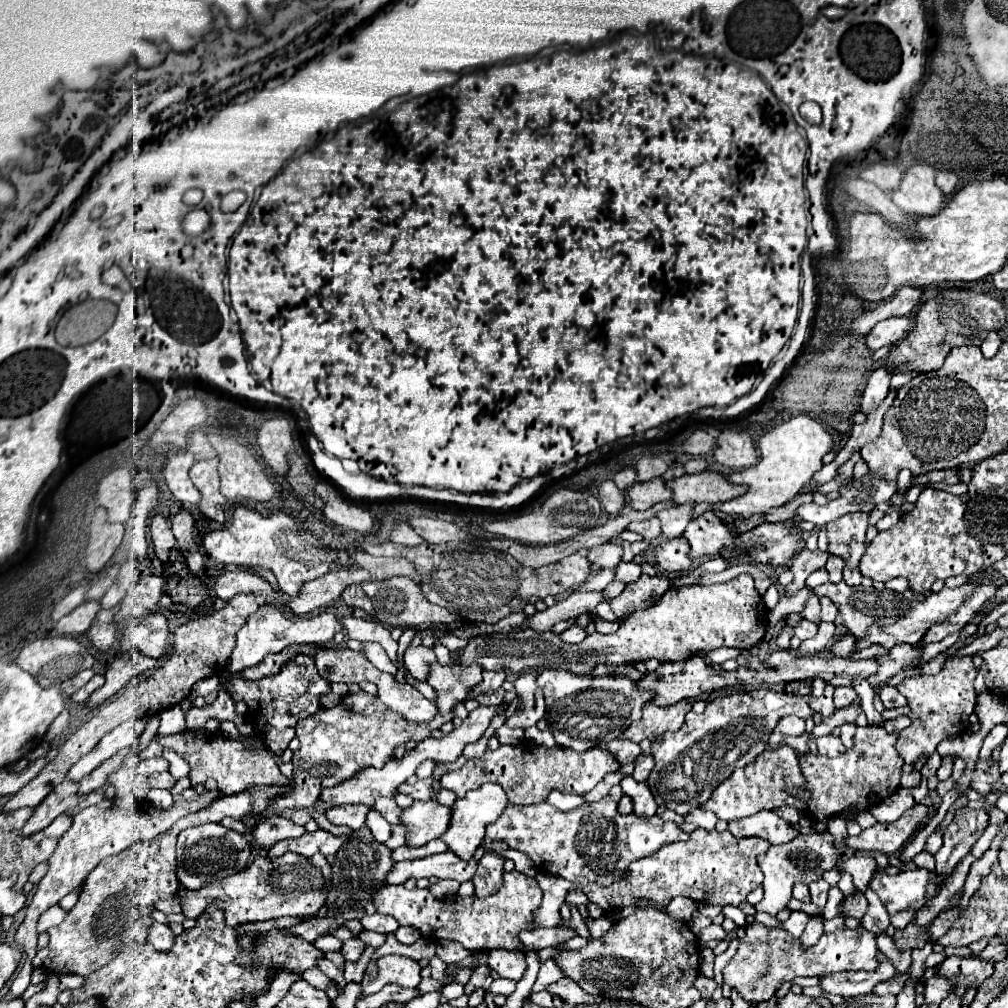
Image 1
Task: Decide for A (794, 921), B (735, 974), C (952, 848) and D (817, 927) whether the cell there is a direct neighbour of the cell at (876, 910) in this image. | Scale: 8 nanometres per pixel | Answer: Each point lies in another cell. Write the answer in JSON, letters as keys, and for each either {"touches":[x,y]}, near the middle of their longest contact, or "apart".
{"A":"apart","B":{"touches":[868,930]},"C":"apart","D":"apart"}

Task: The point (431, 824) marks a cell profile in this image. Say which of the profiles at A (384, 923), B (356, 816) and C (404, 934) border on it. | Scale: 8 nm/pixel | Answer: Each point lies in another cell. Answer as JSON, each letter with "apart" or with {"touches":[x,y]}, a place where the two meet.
{"A":"apart","B":"apart","C":"apart"}

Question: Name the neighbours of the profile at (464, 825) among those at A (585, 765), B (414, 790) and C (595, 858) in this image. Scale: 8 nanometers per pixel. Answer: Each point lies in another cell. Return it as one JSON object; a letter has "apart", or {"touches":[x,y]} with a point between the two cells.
{"A":{"touches":[484,784]},"B":"apart","C":{"touches":[493,821]}}

